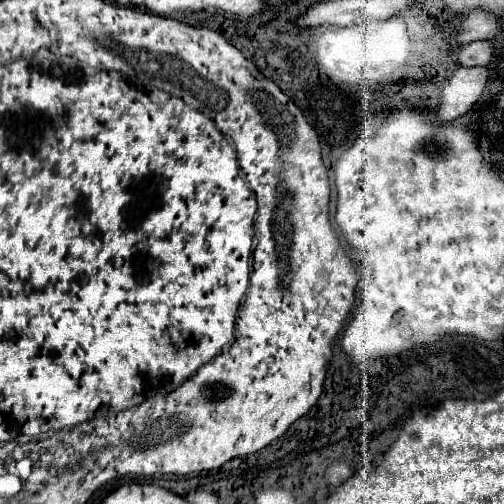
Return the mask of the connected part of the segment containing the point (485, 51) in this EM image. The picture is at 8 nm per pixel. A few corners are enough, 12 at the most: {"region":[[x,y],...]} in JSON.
{"region":[[491,42],[461,46],[461,66],[487,66]]}

